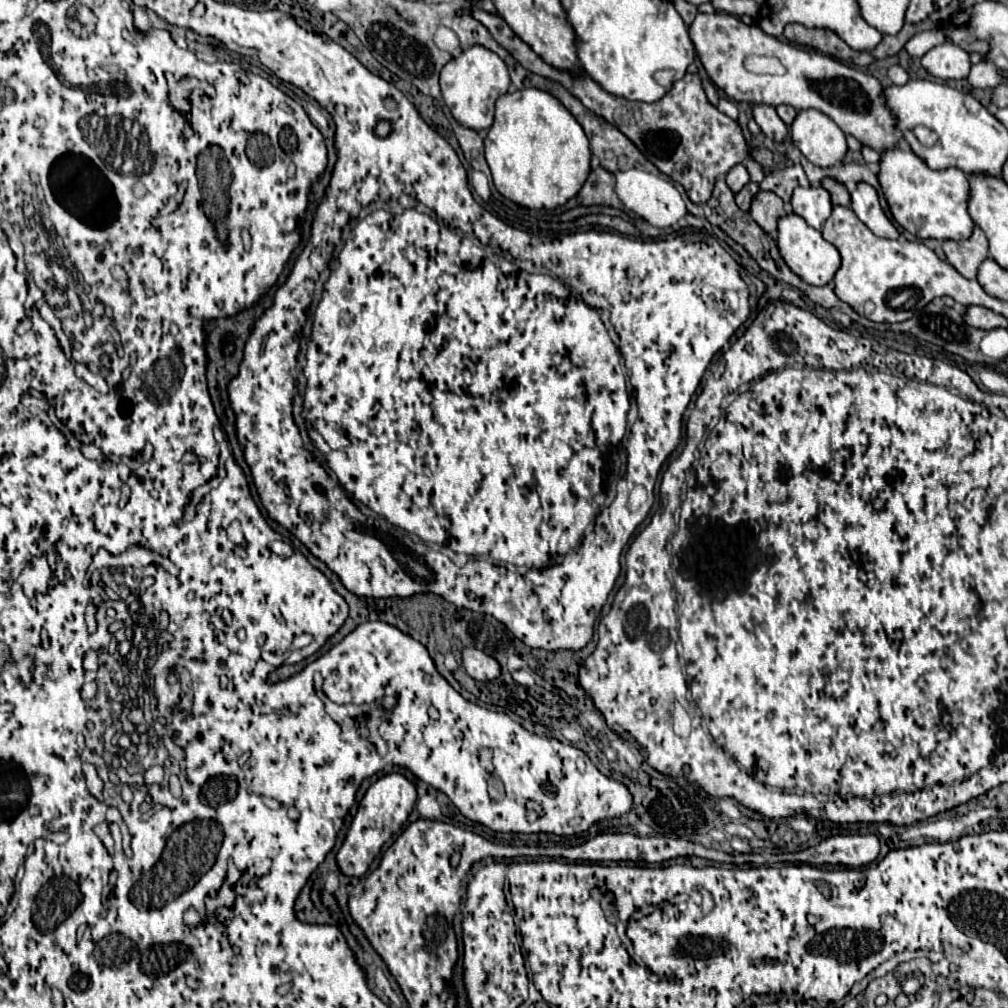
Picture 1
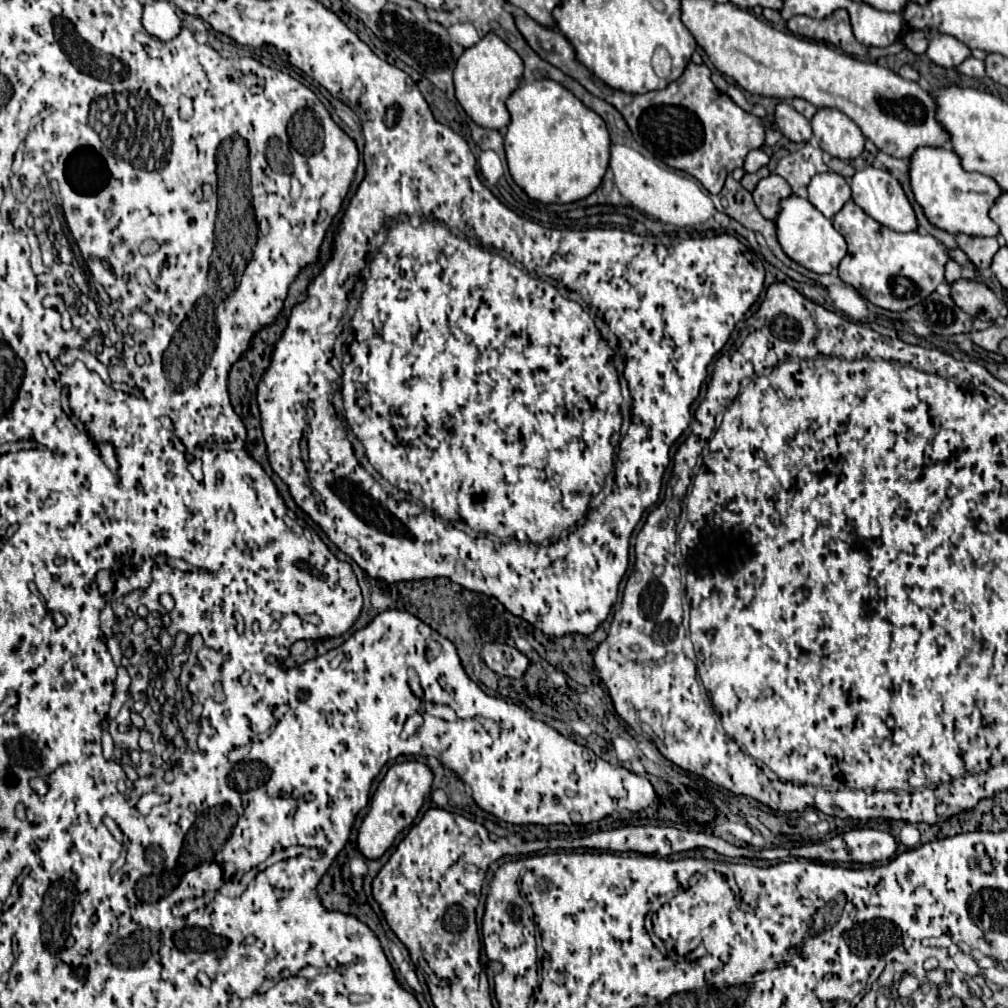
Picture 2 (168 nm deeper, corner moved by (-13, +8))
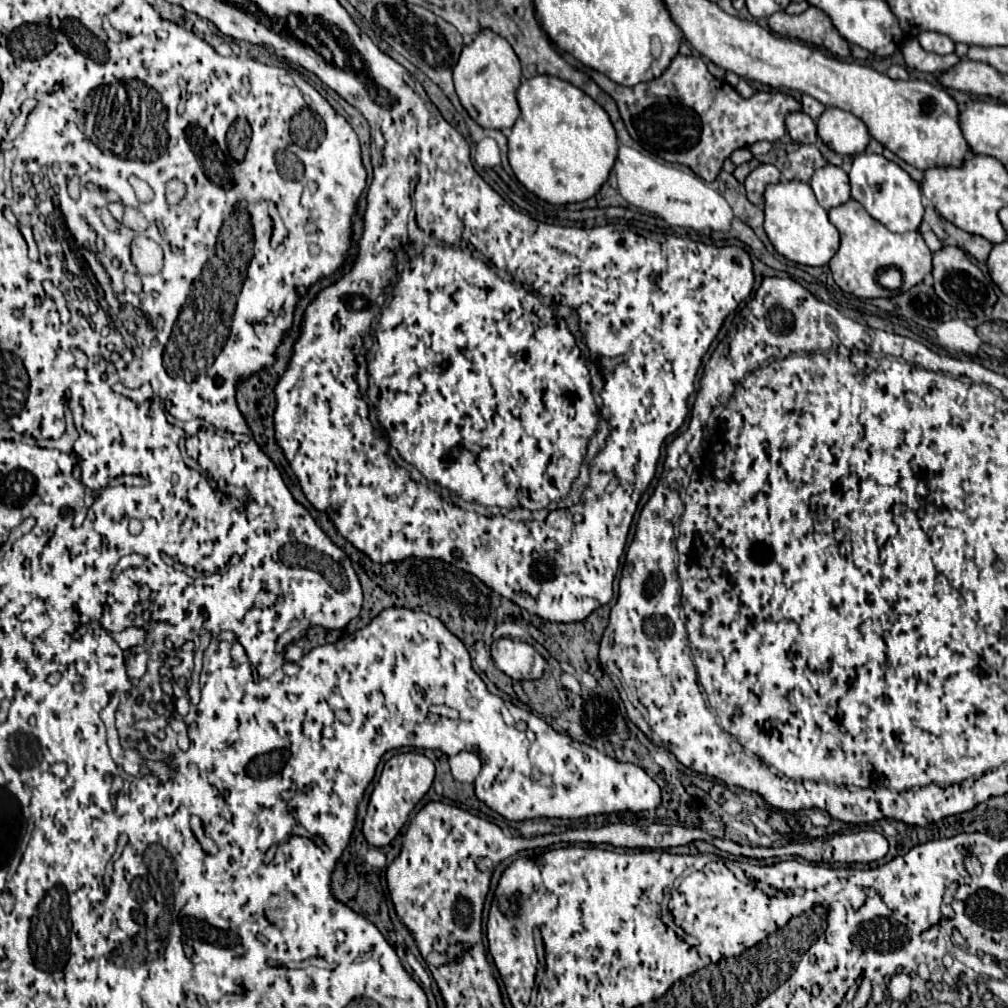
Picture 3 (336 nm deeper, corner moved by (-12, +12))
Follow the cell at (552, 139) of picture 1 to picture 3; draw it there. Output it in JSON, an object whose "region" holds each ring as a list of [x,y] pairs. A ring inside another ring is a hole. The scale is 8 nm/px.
{"region":[[[533,76],[517,88],[517,102],[521,116],[509,134],[509,164],[517,180],[541,200],[551,204],[583,202],[597,194],[597,190],[607,180],[617,150],[617,134],[607,118],[607,112],[579,88],[551,76]]]}

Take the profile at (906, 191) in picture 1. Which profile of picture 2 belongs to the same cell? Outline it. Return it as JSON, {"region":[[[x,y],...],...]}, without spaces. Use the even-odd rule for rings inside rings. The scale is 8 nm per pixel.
{"region":[[[918,148],[910,158],[910,186],[928,220],[936,228],[950,234],[962,232],[968,236],[998,236],[998,226],[990,220],[988,212],[1002,194],[1002,188],[990,176],[966,172],[960,156],[952,148]]]}

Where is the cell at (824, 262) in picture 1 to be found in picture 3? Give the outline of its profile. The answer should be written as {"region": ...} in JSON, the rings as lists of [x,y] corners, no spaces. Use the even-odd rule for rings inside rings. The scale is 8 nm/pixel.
{"region":[[[779,182],[765,190],[765,232],[775,250],[805,266],[825,266],[839,250],[839,230],[829,222],[807,182]]]}

